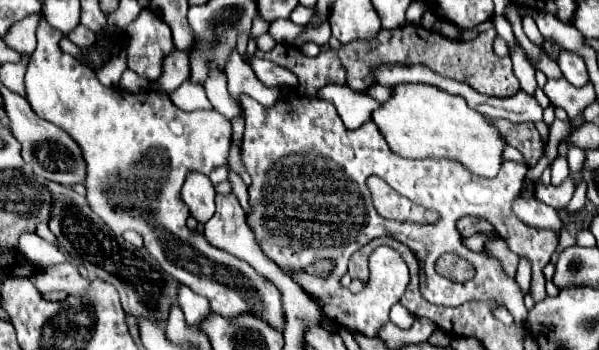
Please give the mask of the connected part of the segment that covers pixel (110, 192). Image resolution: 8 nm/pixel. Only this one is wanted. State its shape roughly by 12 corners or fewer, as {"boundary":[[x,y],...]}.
{"boundary":[[41,16],[35,114],[87,162],[87,202],[211,312],[283,332],[279,288],[187,228],[191,170],[231,122],[103,86]]}

